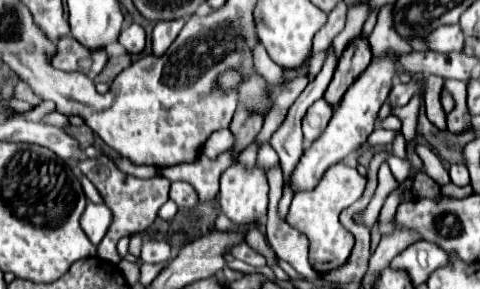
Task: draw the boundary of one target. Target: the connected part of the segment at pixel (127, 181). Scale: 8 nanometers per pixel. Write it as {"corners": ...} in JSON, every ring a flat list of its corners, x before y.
{"corners":[[98,156,98,158,86,158,86,160,80,160,80,162,74,162,74,160,66,160,72,168,80,168,82,174,96,186,96,190,100,192,100,196,104,198,104,204,112,210,114,214,114,222,110,225,108,232,106,232,102,242,98,244,97,256,118,264,121,261,118,255,116,245,118,241,124,236,132,236,132,234,140,234,140,232,146,232,146,228,154,222,160,206,164,202,168,202,168,190,170,190,170,180,166,180,164,176,154,176,154,178,148,178,148,180,142,180,142,178,136,178,136,176,130,176,130,174,124,174,118,170,118,166,106,158,106,156]]}

